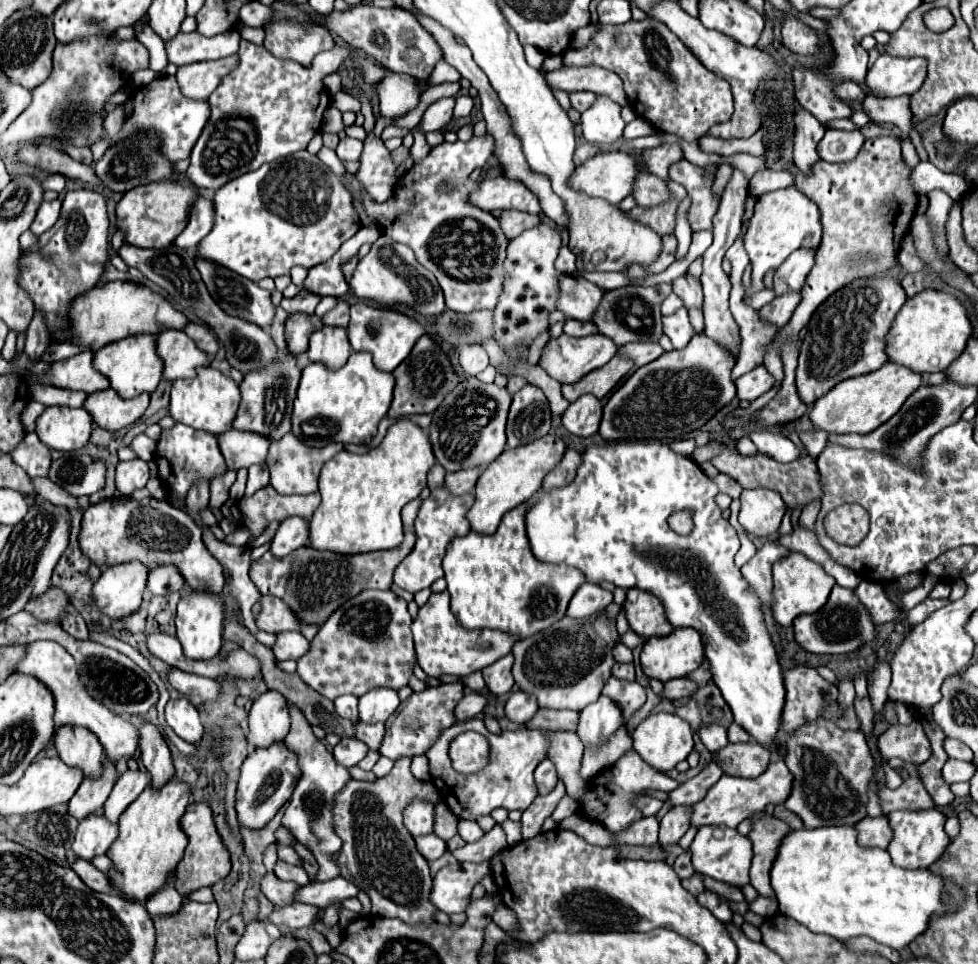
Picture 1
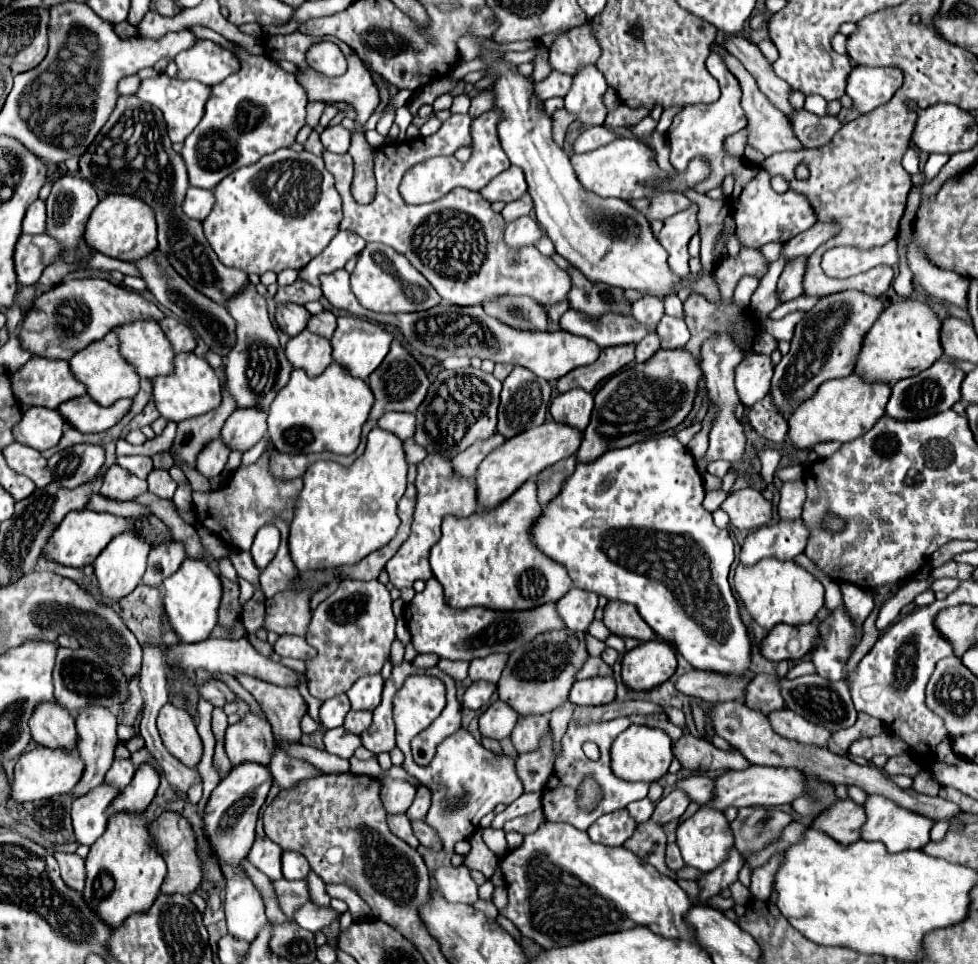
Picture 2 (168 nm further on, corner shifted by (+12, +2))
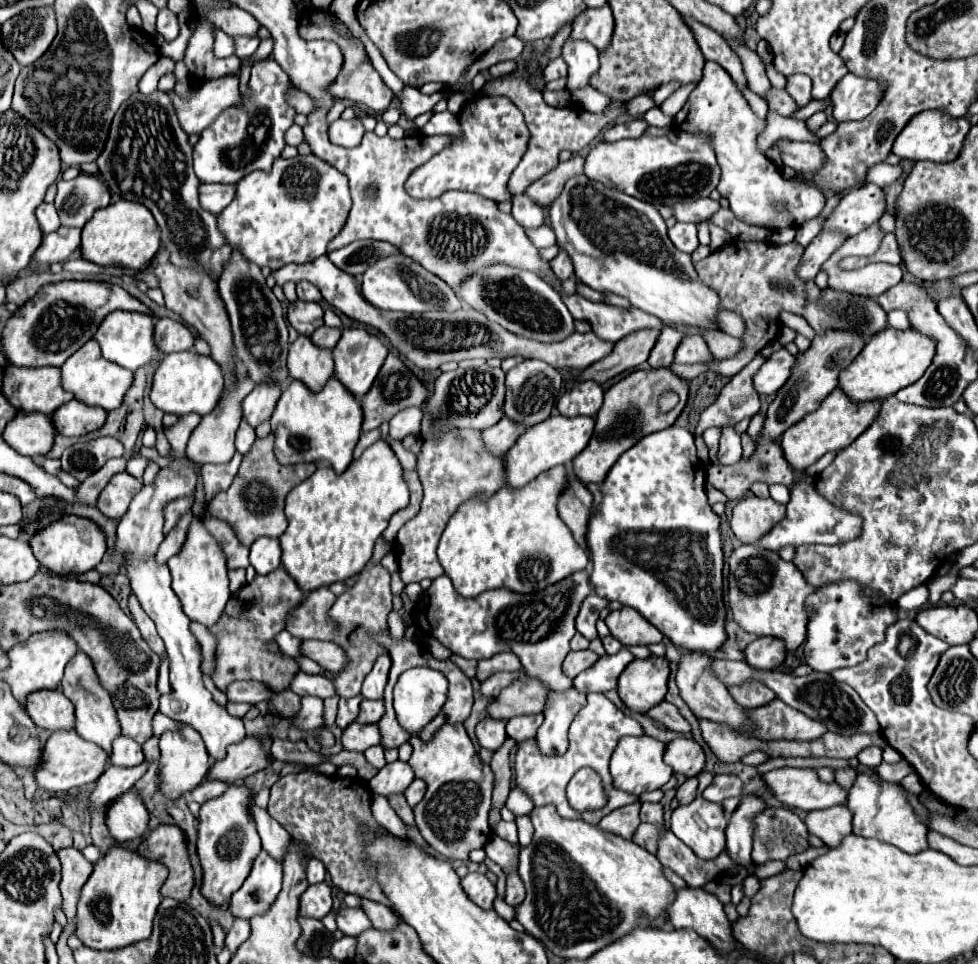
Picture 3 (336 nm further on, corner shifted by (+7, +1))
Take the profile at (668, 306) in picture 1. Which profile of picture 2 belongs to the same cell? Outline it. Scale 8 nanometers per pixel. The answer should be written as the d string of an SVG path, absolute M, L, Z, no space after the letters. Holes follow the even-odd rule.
M667 295L667 297L663 299L663 305L665 305L665 313L667 313L667 315L683 317L683 303L681 303L681 299L679 299L677 295Z

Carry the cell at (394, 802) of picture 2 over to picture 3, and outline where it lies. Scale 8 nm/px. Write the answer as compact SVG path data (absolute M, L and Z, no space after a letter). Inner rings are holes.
M392 762L392 764L386 764L370 782L370 790L374 794L382 794L382 796L388 796L388 794L398 794L398 792L404 792L406 786L414 780L414 772L412 768L406 764L406 762Z

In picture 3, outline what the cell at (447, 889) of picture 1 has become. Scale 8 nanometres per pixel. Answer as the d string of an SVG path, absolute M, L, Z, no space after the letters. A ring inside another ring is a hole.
M470 872L466 878L462 878L462 888L474 904L478 904L484 910L492 910L492 902L496 898L496 886L484 874Z

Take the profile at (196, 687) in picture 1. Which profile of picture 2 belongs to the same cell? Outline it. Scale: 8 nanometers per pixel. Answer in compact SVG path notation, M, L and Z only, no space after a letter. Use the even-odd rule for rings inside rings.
M219 679L205 681L201 685L201 689L199 689L199 697L209 701L213 707L223 707L225 703L233 703L235 701L235 693Z

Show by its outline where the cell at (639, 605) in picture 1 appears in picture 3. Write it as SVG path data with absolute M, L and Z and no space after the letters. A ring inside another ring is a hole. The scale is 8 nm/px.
M628 606L614 610L606 618L606 626L610 628L610 634L622 642L622 646L650 646L664 638L656 626L652 626L646 618L642 618L642 614L636 614L636 610Z

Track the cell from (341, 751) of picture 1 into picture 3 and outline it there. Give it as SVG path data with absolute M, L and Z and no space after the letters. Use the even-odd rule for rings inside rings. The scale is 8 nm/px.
M352 722L348 728L344 728L344 734L342 734L344 750L364 752L366 748L376 746L376 744L380 744L380 728L378 728L378 724Z

